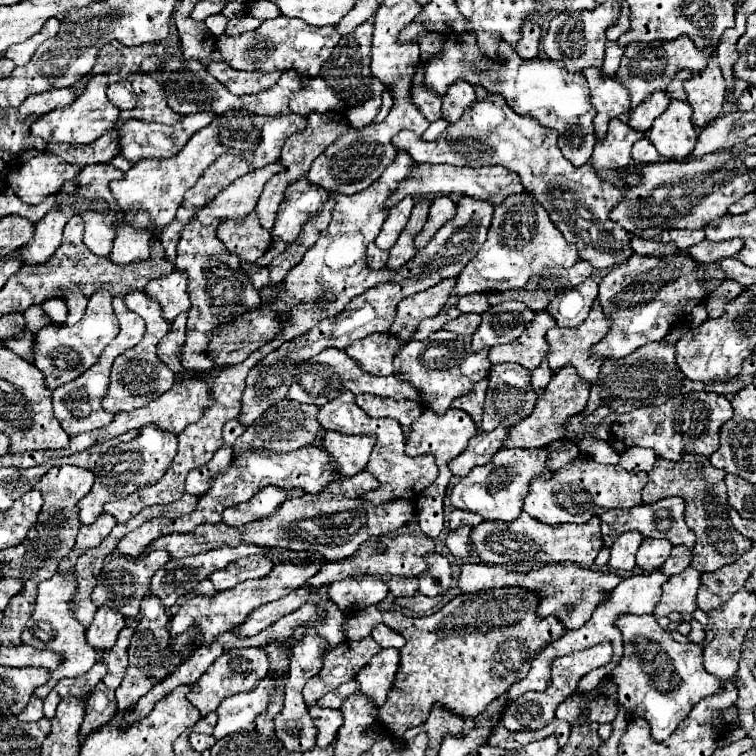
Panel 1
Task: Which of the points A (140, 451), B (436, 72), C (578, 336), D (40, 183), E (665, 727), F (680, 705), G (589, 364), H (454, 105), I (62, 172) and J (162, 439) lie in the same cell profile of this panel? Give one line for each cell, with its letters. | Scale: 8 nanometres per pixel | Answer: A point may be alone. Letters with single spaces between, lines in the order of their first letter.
A J
B
C G
D I
E F
H

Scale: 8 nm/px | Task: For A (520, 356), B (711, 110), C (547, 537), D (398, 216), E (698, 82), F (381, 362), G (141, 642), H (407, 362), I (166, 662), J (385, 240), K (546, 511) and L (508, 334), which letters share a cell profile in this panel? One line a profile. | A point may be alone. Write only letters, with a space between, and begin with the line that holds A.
A
B E
C
D J
F
G I
H
K
L

